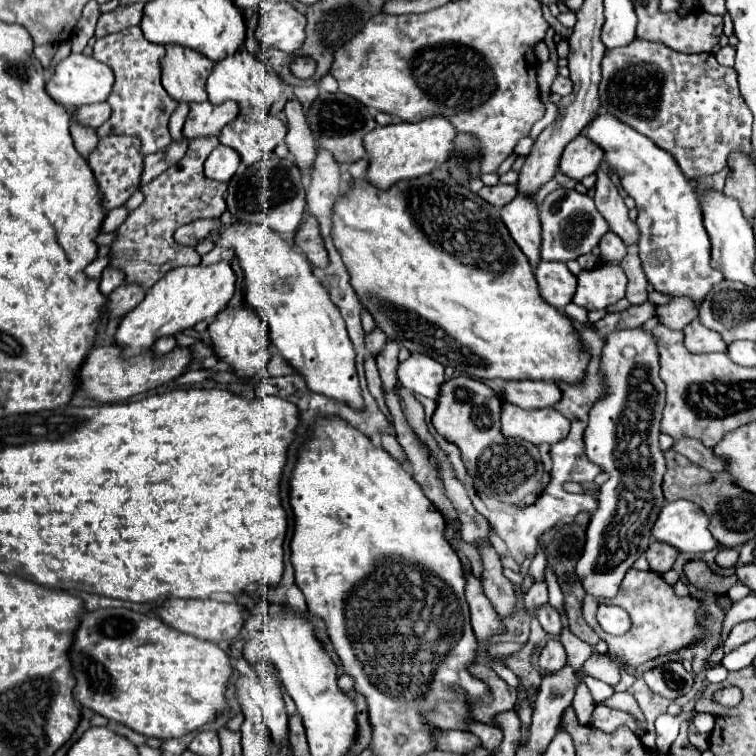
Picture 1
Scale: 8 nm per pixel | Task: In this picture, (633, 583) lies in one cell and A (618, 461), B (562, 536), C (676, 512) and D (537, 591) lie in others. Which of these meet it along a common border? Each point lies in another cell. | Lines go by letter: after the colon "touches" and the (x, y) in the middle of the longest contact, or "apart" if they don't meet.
A: touches (616, 592)
B: touches (586, 621)
C: apart
D: apart

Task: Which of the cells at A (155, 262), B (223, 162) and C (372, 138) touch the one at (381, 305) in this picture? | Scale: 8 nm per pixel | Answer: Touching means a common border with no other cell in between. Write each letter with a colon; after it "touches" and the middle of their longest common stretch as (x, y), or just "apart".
A: apart
B: apart
C: touches (395, 181)

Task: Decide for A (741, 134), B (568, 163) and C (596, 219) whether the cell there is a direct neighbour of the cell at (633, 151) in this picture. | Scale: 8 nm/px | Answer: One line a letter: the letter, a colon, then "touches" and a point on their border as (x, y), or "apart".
A: touches (652, 141)
B: touches (595, 143)
C: apart

